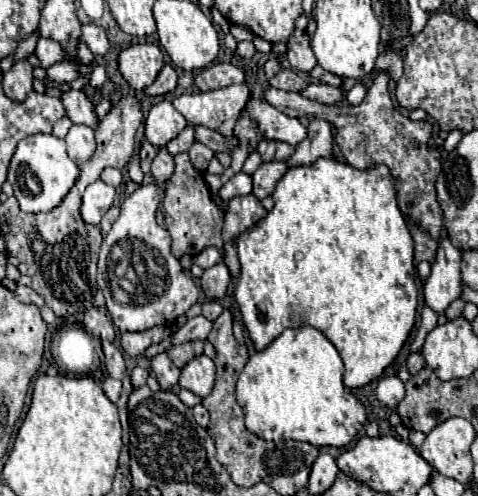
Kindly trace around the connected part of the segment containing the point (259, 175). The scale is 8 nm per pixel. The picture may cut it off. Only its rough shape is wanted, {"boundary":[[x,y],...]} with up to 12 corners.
{"boundary":[[264,162],[254,174],[252,194],[270,196],[286,172],[284,162]]}

